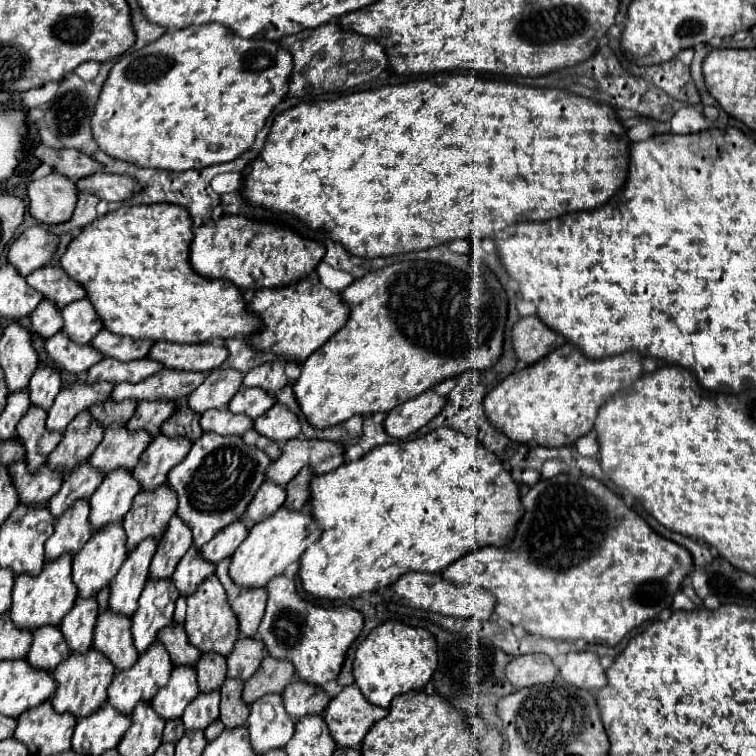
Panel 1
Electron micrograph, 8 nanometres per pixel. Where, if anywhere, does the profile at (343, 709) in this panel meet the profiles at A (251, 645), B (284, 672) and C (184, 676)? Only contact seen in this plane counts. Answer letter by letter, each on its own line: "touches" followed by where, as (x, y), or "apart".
A: apart
B: apart
C: apart

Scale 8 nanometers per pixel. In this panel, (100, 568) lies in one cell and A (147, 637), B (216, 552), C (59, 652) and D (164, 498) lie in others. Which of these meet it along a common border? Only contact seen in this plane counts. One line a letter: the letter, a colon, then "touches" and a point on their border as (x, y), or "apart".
A: apart
B: apart
C: apart
D: touches (125, 538)

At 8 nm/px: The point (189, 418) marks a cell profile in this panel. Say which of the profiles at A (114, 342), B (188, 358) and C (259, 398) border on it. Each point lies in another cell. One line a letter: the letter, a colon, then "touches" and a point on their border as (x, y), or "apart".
A: apart
B: apart
C: apart

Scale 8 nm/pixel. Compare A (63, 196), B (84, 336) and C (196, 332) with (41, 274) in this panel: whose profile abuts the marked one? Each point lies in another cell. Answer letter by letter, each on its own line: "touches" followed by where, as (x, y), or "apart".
A: apart
B: touches (73, 301)
C: touches (73, 280)

